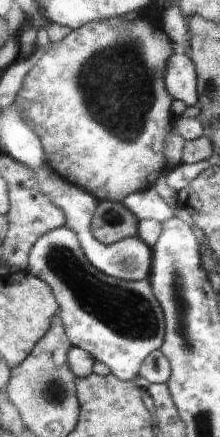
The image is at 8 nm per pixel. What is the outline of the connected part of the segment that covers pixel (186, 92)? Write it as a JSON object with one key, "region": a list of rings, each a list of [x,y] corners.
{"region":[[[177,50],[165,75],[167,90],[176,100],[188,107],[197,107],[199,102],[198,71],[186,54]]]}

